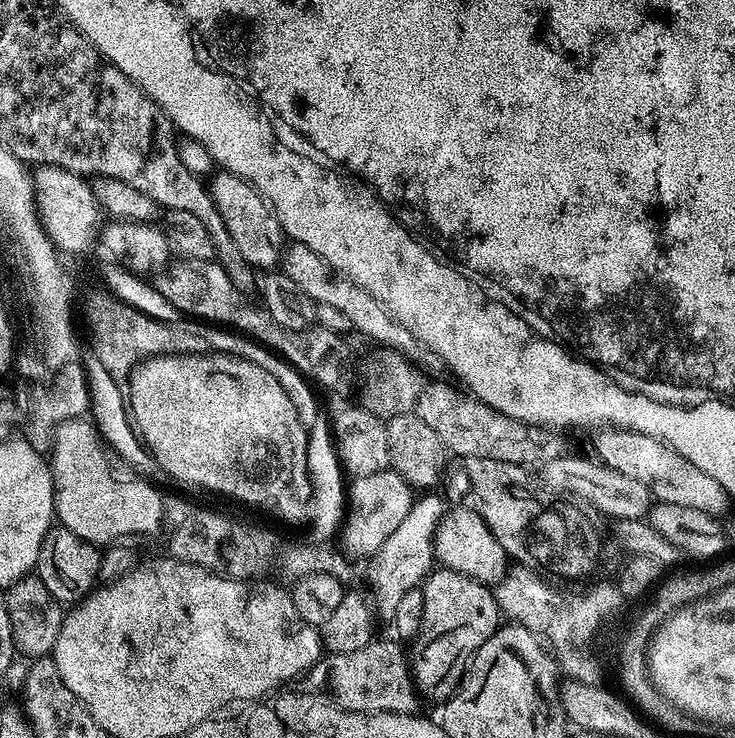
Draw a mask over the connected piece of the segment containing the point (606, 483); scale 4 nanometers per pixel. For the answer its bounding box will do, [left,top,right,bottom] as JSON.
[539,454,650,521]

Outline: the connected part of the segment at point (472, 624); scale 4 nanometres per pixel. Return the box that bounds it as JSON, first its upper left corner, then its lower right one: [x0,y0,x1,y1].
[410,566,502,702]

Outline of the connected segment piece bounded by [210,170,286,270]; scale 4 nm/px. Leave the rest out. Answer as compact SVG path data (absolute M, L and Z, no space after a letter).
M220 170L211 177L211 180L212 201L218 214L222 214L222 222L226 222L226 230L230 230L230 238L234 238L242 258L246 258L246 262L251 264L253 269L275 269L286 237L276 220L276 215L269 208L267 199L261 196L260 189L238 178L235 172Z

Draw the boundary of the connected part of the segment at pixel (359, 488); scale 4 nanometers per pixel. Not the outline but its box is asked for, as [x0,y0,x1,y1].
[338,470,413,558]

